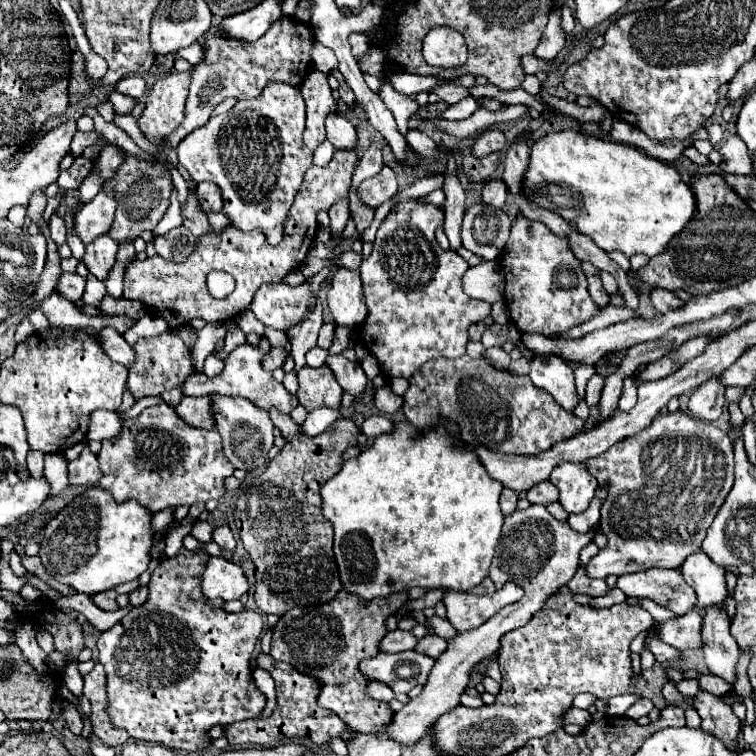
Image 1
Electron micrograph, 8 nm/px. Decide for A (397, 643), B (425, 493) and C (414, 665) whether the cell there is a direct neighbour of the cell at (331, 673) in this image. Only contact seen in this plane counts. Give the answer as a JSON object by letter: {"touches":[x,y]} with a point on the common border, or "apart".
{"A":{"touches":[380,641]},"B":{"touches":[373,597]},"C":{"touches":[359,665]}}

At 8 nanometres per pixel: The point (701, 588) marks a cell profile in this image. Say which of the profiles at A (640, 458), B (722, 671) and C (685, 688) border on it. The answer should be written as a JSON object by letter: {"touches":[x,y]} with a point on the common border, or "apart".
{"A":{"touches":[688,556]},"B":{"touches":[714,608]},"C":"apart"}

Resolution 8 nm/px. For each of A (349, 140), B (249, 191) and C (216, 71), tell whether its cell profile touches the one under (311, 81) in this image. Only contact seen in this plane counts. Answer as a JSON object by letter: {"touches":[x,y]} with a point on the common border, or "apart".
{"A":{"touches":[324,123]},"B":{"touches":[305,120]},"C":{"touches":[305,76]}}

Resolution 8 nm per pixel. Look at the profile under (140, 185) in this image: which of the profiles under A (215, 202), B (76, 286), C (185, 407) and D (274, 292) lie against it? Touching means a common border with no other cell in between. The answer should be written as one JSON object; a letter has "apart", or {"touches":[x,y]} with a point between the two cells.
{"A":"apart","B":"apart","C":"apart","D":"apart"}

